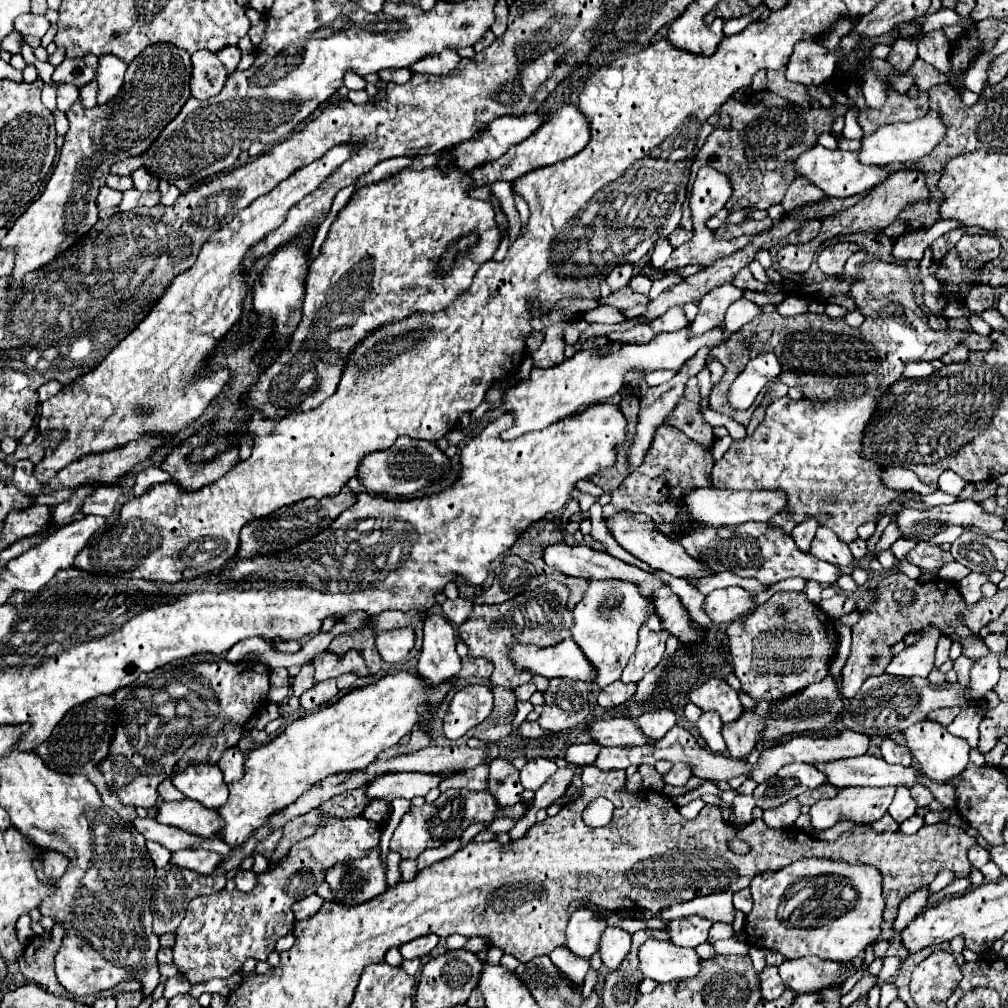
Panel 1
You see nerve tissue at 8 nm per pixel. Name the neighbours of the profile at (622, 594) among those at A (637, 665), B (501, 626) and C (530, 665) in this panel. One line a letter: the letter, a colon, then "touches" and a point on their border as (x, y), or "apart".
A: touches (633, 652)
B: touches (571, 623)
C: touches (586, 658)

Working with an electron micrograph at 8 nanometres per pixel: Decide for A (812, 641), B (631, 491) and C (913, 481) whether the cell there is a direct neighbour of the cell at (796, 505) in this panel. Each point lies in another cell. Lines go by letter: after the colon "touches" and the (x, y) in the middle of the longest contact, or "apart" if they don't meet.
A: apart
B: touches (709, 474)
C: touches (887, 486)

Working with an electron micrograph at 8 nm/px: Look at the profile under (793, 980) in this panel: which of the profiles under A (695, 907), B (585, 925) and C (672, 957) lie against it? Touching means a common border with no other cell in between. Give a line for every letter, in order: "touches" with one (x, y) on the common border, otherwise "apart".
A: apart
B: apart
C: apart

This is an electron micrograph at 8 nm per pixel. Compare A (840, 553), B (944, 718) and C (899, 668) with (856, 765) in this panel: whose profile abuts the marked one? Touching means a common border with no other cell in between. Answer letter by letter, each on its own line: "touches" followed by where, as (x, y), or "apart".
A: apart
B: apart
C: apart

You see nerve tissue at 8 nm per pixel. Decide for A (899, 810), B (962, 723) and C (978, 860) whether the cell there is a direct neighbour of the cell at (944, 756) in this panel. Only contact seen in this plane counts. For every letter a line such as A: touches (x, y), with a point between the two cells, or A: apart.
A: apart
B: touches (958, 736)
C: apart

